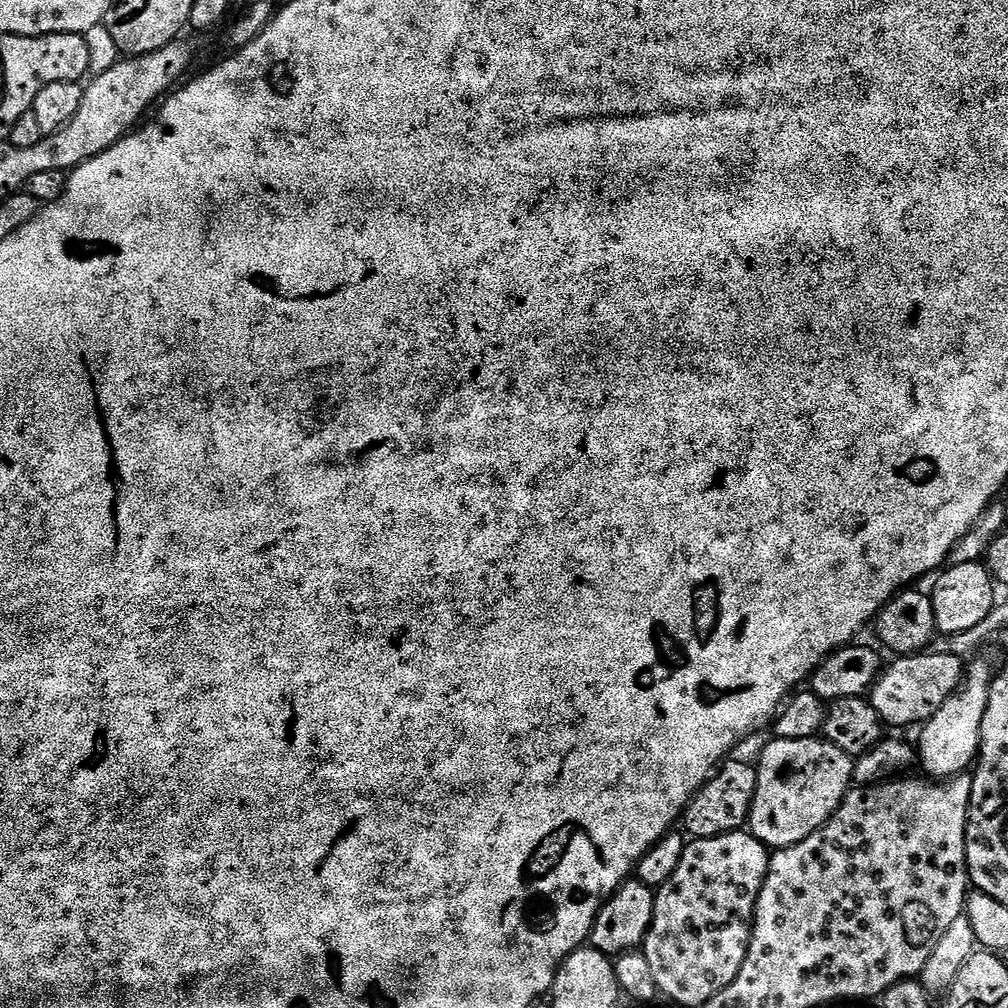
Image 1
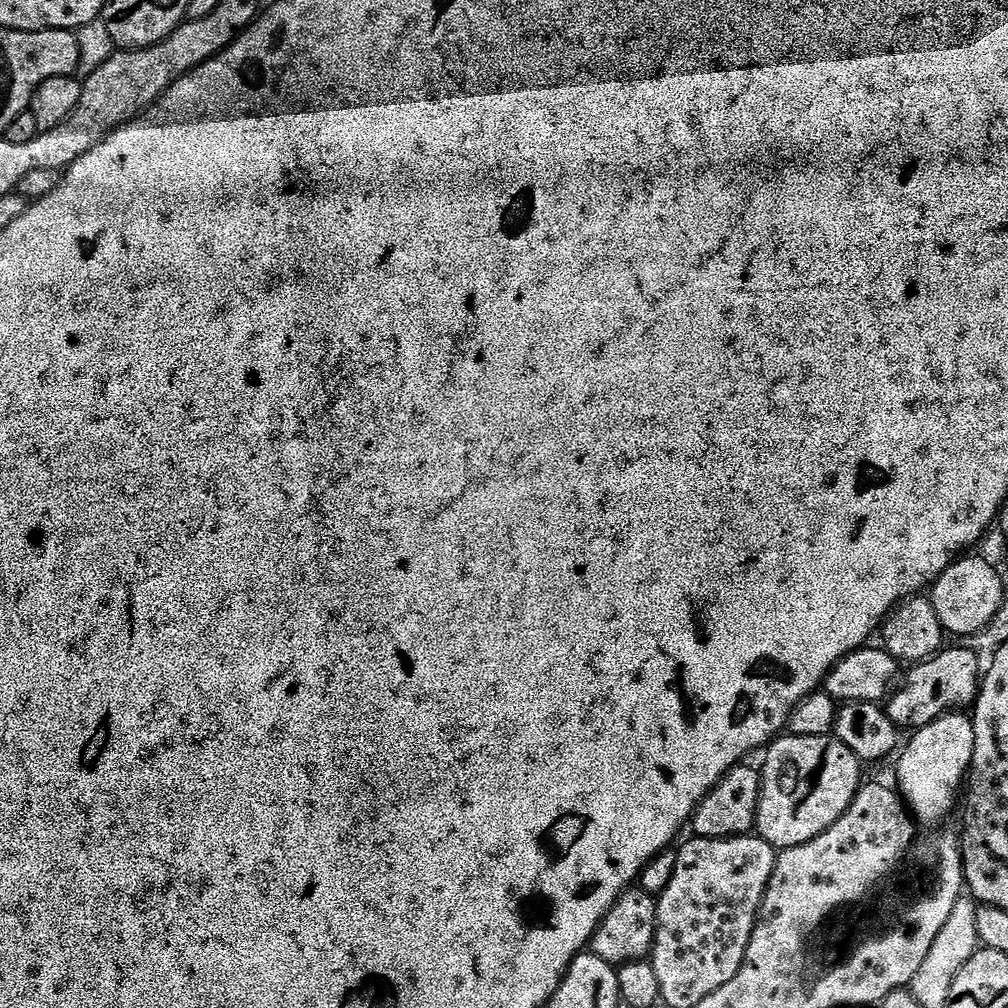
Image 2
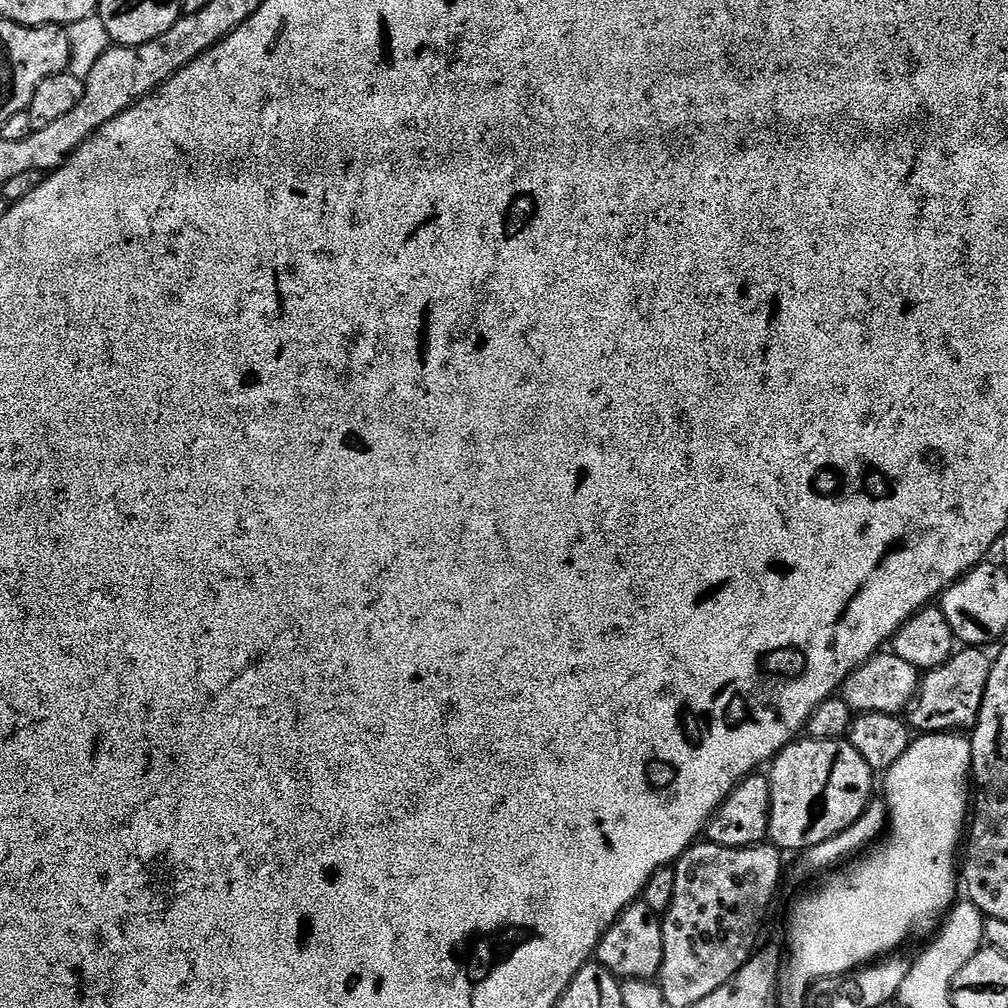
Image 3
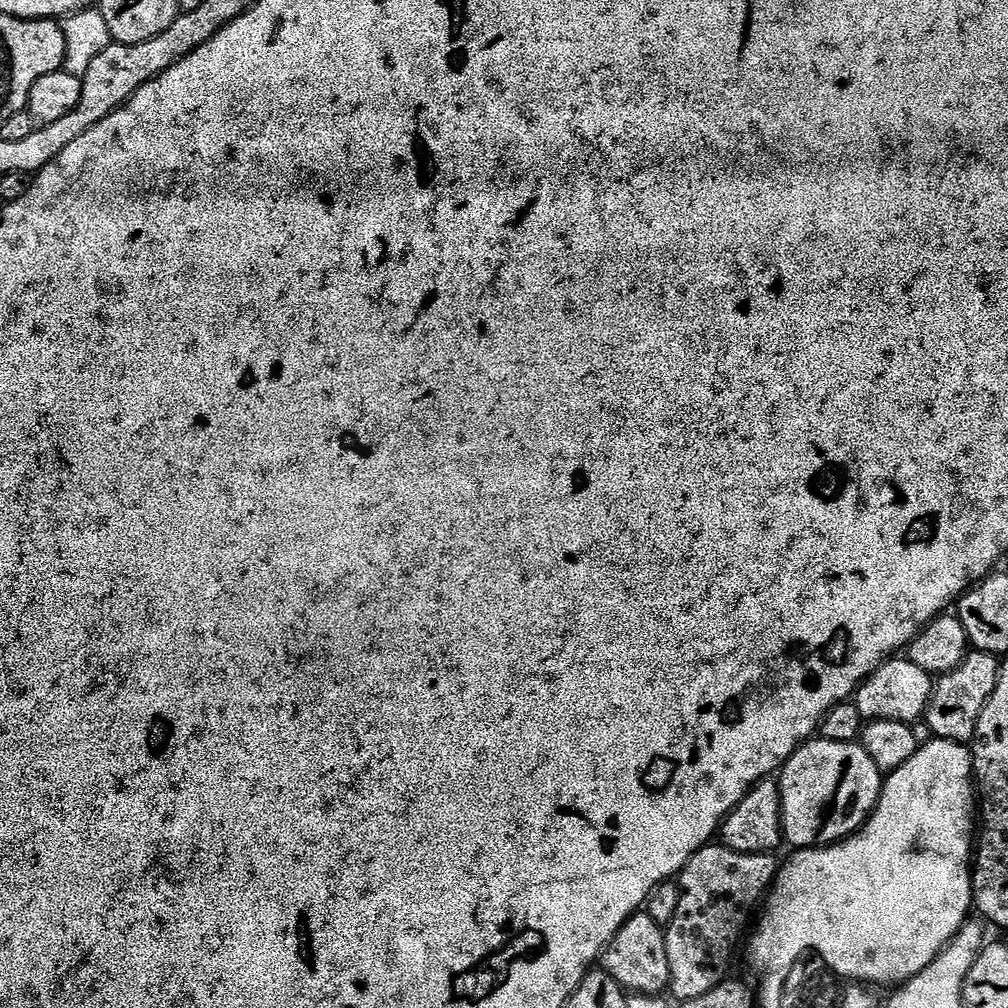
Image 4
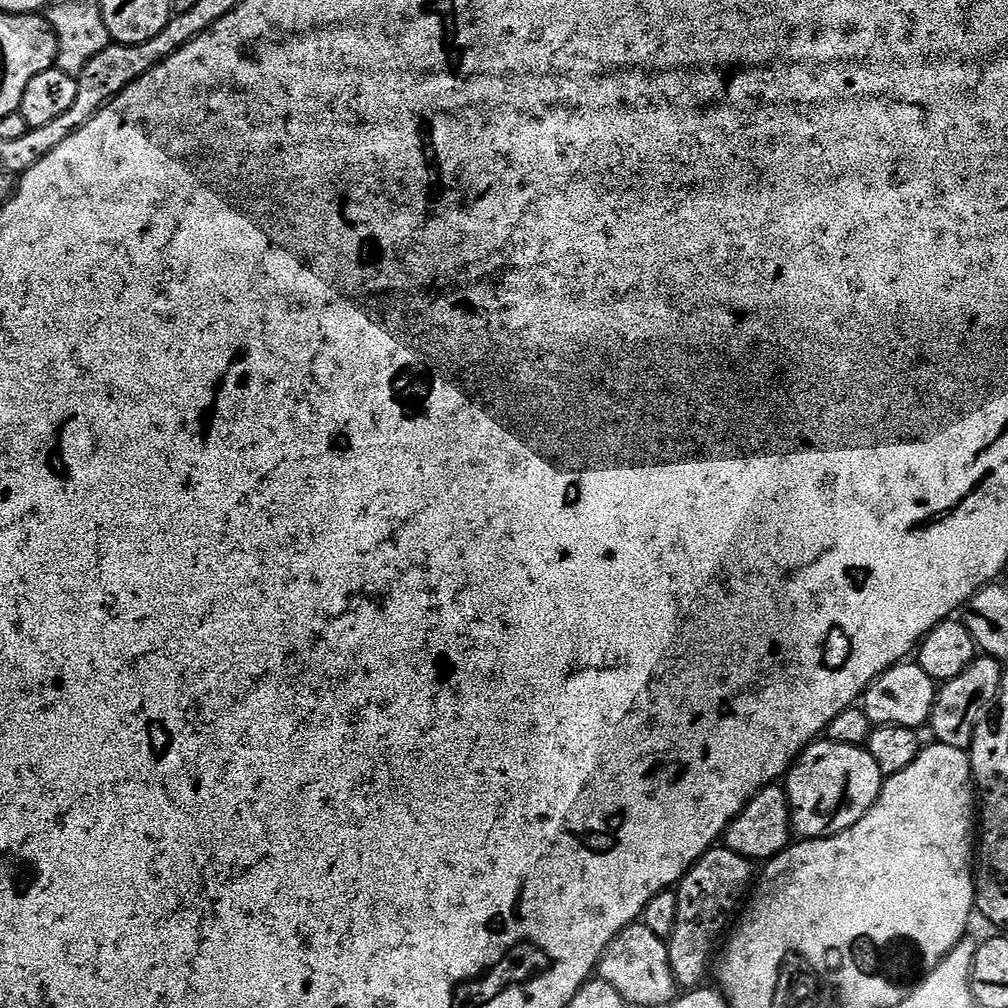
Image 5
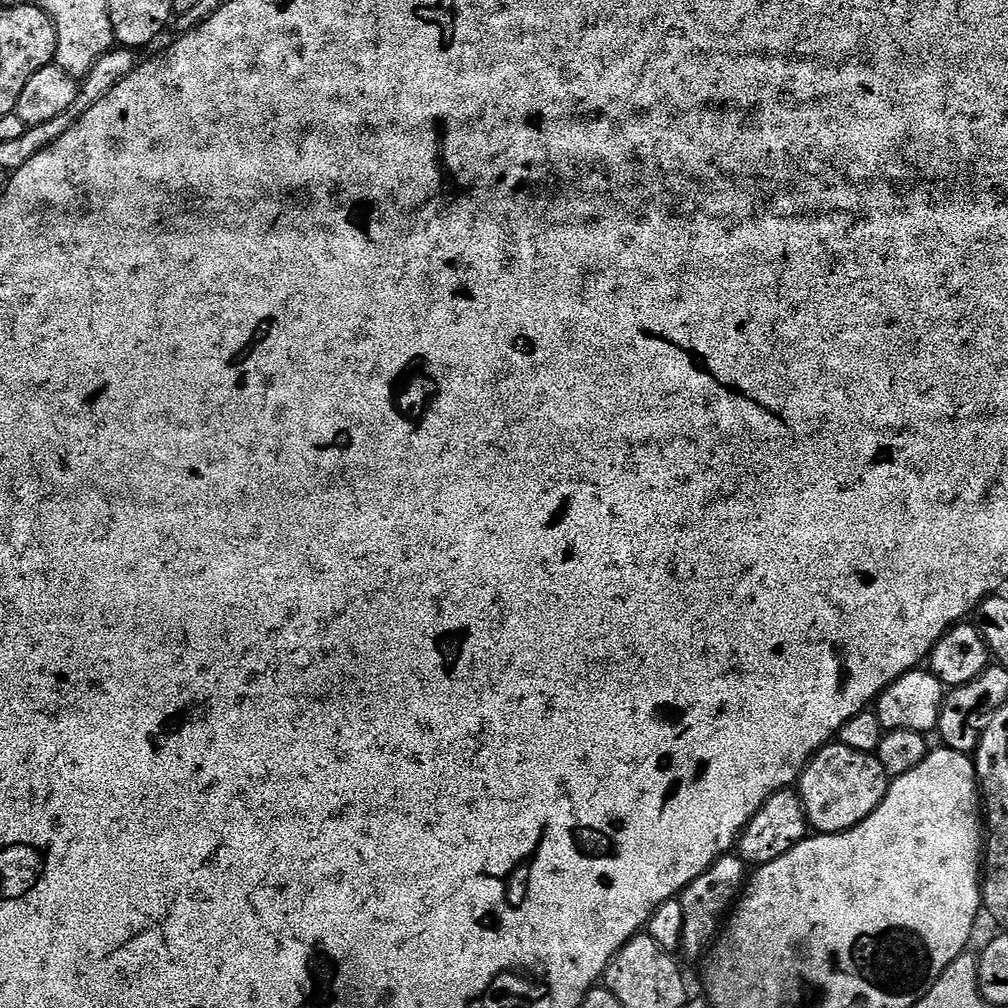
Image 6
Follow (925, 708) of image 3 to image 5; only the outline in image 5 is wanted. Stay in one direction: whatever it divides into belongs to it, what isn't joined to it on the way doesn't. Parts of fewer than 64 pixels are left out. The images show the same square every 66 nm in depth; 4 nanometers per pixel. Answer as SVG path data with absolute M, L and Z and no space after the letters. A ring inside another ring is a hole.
M980 654L958 678L943 681L936 694L930 721L939 743L965 750L971 749L978 726L985 723L987 716L984 715L988 711L988 715L993 711L1000 695L1000 685L1005 679L1004 672L1000 668L1003 668L1001 661Z

